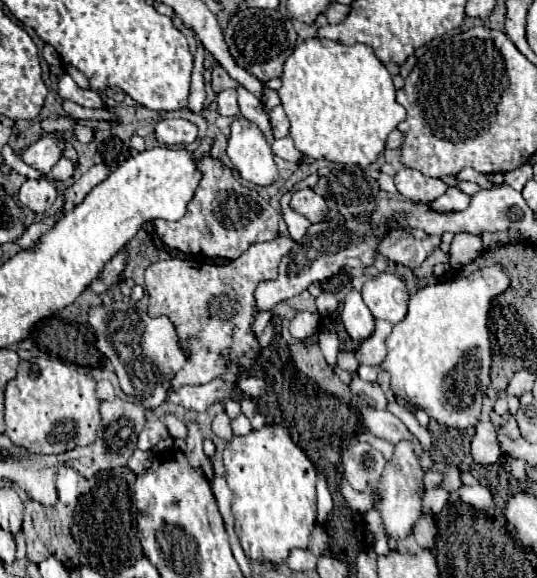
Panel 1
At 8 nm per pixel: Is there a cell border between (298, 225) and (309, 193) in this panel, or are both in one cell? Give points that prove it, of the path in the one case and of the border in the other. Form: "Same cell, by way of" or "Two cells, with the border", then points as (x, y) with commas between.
Two cells, with the border (290, 202), (291, 209), (307, 217), (307, 219), (309, 219), (309, 221), (311, 221), (312, 224)

